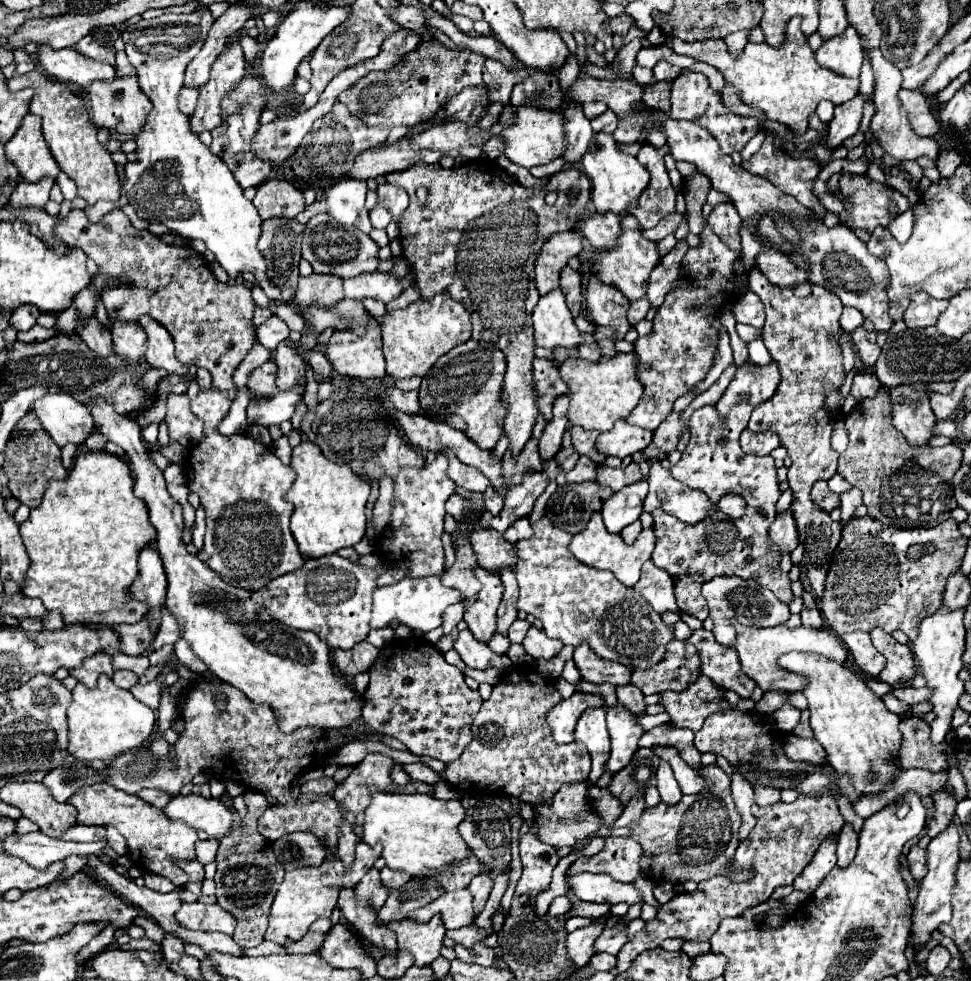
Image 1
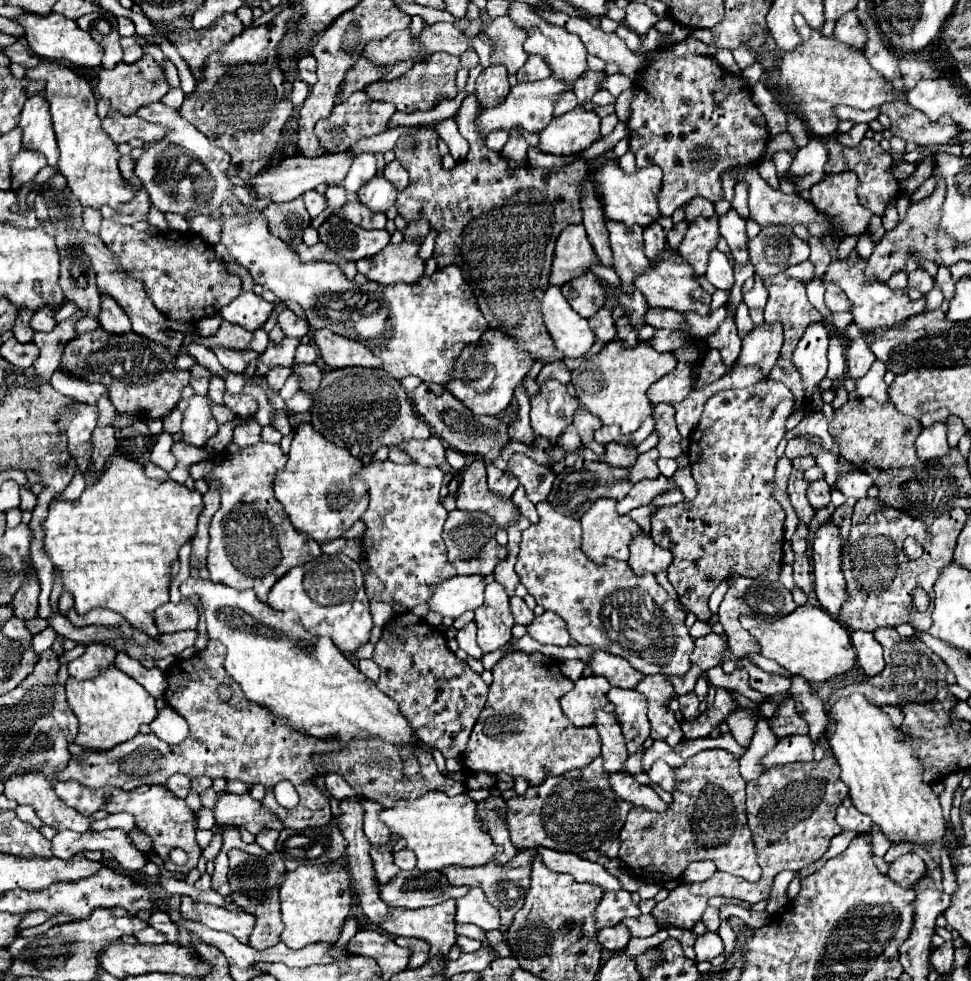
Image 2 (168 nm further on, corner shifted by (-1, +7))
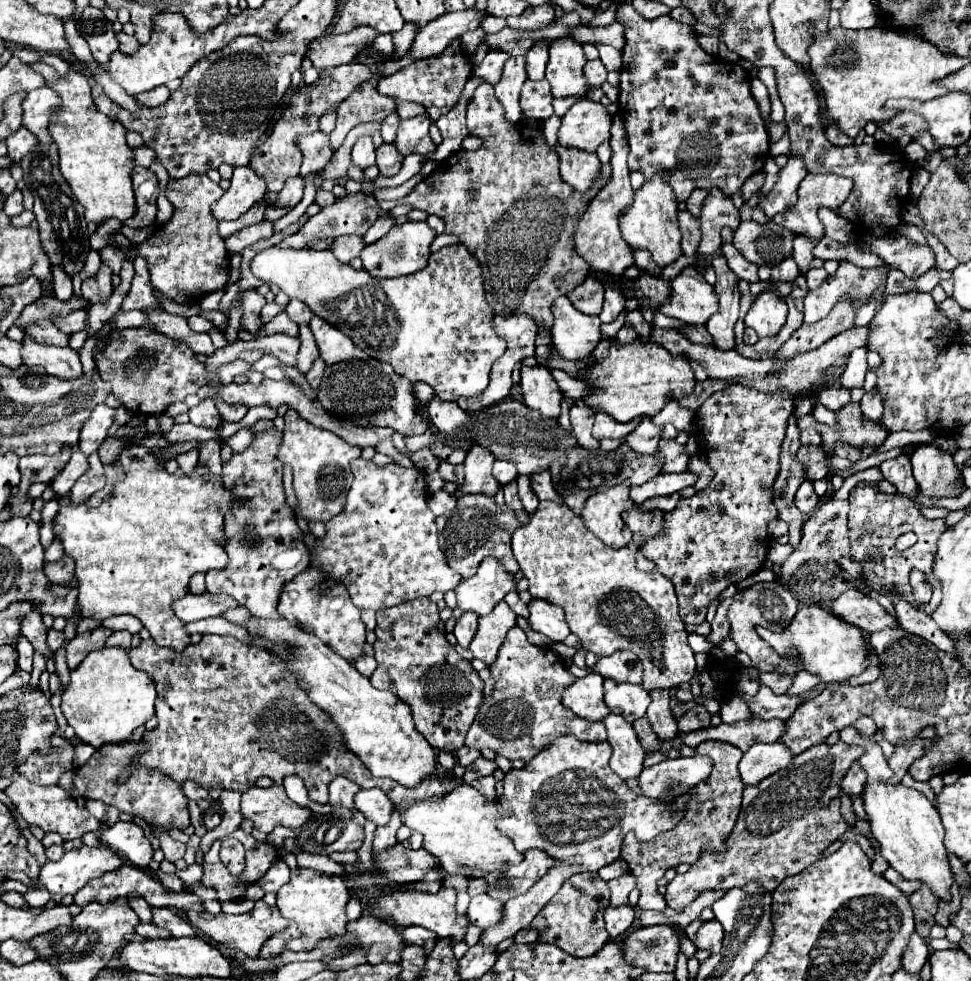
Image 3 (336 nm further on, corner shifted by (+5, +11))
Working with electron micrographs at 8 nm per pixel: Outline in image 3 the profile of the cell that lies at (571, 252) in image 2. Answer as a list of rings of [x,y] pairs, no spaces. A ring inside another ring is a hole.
[[[621,115],[613,117],[609,143],[611,143],[611,151],[613,151],[613,155],[611,155],[611,179],[597,193],[593,203],[589,203],[585,215],[579,219],[579,223],[575,227],[575,235],[573,235],[573,247],[589,263],[591,273],[621,275],[629,265],[633,265],[633,249],[623,241],[621,231],[619,231],[619,215],[633,201],[633,187],[629,183],[629,167],[627,167],[629,145],[627,145]]]

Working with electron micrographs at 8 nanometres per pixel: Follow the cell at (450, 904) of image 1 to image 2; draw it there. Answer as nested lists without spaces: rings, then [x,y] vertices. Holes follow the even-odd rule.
[[[473,887],[465,897],[457,899],[457,923],[473,923],[483,931],[499,929],[499,911],[487,901],[479,887]]]

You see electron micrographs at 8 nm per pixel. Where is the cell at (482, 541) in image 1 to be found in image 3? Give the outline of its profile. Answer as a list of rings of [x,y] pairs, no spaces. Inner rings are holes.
[[[473,445],[467,453],[465,463],[463,463],[465,479],[461,485],[461,493],[455,493],[455,495],[463,497],[467,493],[481,493],[481,495],[495,497],[499,491],[499,483],[495,481],[495,477],[491,473],[493,461],[495,461],[495,457],[487,449]]]

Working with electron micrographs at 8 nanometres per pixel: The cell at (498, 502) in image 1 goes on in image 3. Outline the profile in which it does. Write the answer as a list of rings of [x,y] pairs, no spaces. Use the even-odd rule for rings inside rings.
[[[495,461],[493,463],[493,477],[501,483],[507,485],[511,481],[517,479],[517,469],[513,463],[505,463],[505,461]]]

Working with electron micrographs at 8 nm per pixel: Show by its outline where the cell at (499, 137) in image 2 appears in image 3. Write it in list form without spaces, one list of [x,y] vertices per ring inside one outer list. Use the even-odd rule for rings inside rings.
[[[489,51],[487,57],[483,59],[483,63],[473,67],[473,75],[491,83],[491,85],[495,85],[501,79],[503,65],[505,65],[507,59],[509,59],[509,55],[503,53],[503,51]]]

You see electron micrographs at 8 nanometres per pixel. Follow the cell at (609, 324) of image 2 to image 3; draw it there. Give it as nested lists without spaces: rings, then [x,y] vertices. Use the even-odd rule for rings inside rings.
[[[607,289],[605,291],[605,303],[603,303],[603,311],[599,313],[599,319],[601,323],[611,323],[617,319],[617,315],[623,311],[623,303],[625,303],[625,297],[621,295],[619,289]]]

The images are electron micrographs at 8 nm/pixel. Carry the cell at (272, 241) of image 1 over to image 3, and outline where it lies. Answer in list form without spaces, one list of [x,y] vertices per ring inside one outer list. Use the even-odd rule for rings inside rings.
[[[289,177],[285,181],[285,187],[277,193],[277,201],[275,201],[275,207],[279,209],[293,209],[303,197],[303,179],[301,177]]]

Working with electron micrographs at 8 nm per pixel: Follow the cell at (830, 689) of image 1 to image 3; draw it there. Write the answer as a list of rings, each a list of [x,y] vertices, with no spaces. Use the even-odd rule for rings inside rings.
[[[853,725],[841,729],[839,739],[849,745],[859,745],[865,749],[865,753],[859,759],[861,769],[867,773],[861,799],[867,811],[867,821],[871,823],[871,833],[881,843],[881,855],[905,879],[919,879],[927,883],[939,899],[949,899],[953,873],[947,861],[947,849],[943,845],[945,829],[933,803],[913,787],[905,787],[903,783],[891,783],[889,779],[893,777],[893,771],[889,769],[881,747],[873,739],[857,731]]]

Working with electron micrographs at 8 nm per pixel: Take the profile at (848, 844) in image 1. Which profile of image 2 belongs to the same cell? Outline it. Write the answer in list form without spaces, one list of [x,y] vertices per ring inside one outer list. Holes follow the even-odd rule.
[[[849,797],[837,809],[837,823],[843,829],[853,829],[857,833],[867,833],[871,827],[871,819],[867,815],[863,815],[861,811],[857,811]]]

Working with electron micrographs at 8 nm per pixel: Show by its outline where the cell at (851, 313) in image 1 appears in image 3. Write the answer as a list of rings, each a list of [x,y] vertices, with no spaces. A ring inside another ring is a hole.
[[[819,267],[819,269],[809,269],[809,271],[805,273],[805,277],[807,277],[809,289],[815,291],[815,289],[819,289],[819,285],[829,277],[829,273],[827,273],[823,267]]]

